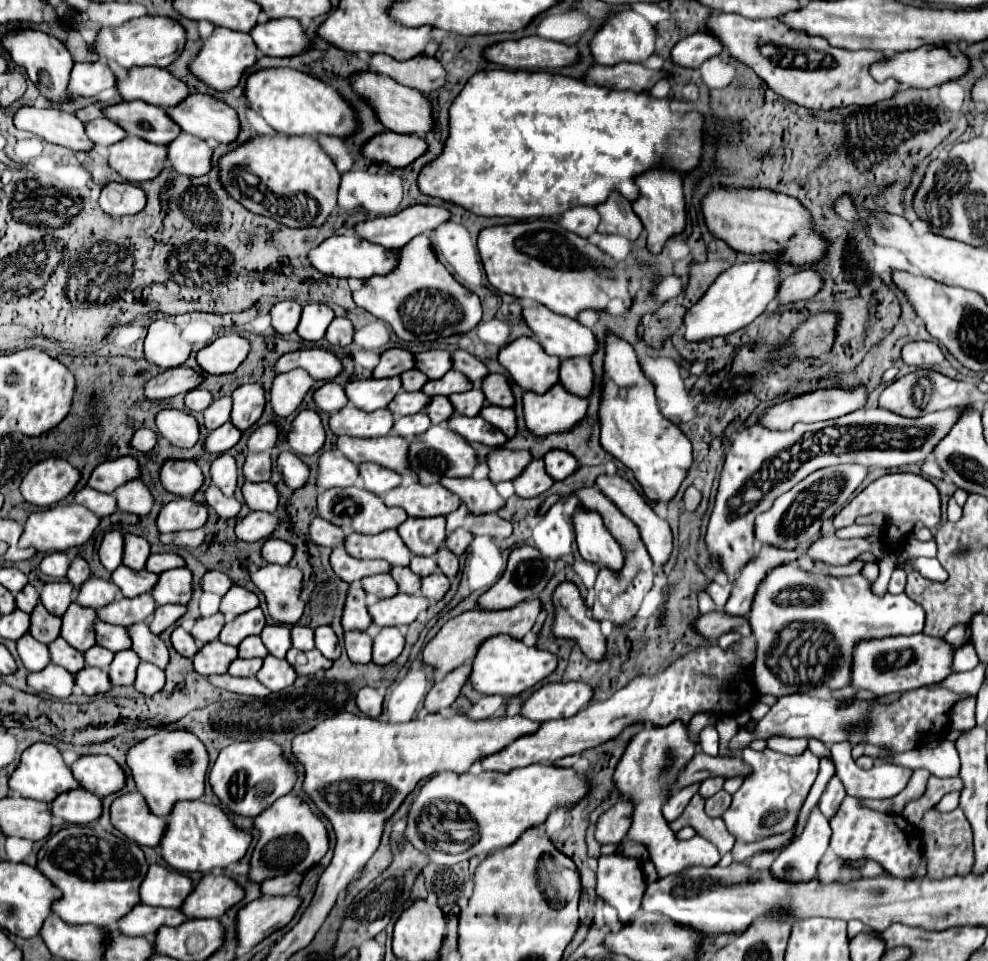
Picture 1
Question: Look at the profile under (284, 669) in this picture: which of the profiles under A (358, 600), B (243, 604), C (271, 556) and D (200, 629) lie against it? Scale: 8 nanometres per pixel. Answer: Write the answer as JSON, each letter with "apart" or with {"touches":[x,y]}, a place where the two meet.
{"A":"apart","B":"apart","C":"apart","D":"apart"}

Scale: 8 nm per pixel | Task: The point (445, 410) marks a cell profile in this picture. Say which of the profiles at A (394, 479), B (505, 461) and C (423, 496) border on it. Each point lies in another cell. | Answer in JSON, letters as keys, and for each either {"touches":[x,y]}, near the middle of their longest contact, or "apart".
{"A":"apart","B":"apart","C":"apart"}

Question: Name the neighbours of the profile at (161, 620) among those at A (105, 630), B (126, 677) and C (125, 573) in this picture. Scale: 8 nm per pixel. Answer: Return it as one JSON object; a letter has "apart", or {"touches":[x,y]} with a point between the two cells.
{"A":"apart","B":"apart","C":"apart"}

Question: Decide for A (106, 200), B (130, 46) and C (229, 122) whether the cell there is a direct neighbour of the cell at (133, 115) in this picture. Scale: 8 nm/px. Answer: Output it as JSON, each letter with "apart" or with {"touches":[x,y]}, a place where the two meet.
{"A":"apart","B":"apart","C":{"touches":[174,120]}}

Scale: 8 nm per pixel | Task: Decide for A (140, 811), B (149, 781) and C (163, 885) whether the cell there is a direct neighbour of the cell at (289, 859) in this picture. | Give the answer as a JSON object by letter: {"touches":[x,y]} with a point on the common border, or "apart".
{"A":"apart","B":"apart","C":"apart"}

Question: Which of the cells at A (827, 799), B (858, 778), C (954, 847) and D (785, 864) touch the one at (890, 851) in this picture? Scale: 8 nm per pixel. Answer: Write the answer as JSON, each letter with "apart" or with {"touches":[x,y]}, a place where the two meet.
{"A":{"touches":[839,808]},"B":{"touches":[853,797]},"C":{"touches":[924,851]},"D":{"touches":[830,836]}}

